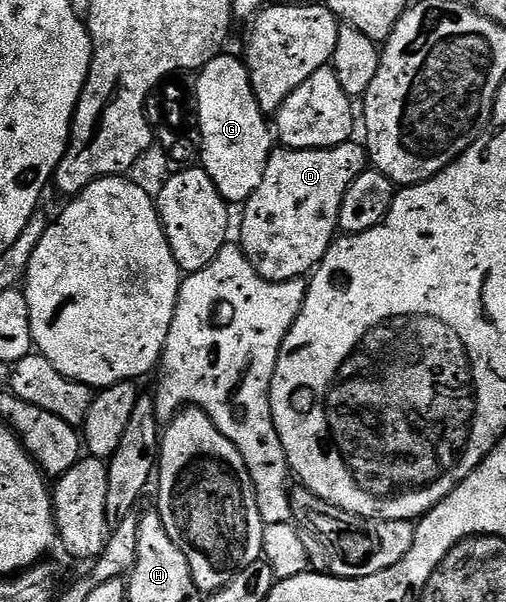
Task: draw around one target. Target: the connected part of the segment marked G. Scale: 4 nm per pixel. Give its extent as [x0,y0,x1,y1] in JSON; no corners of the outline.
[194,51,272,203]

